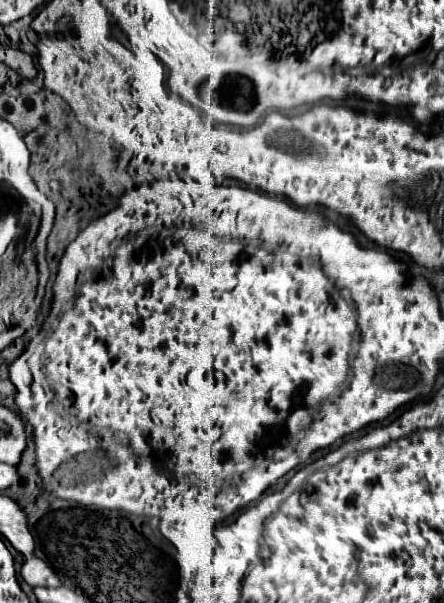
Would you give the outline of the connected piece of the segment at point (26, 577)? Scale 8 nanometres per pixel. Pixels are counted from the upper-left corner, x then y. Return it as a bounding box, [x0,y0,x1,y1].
[21,557,61,587]

